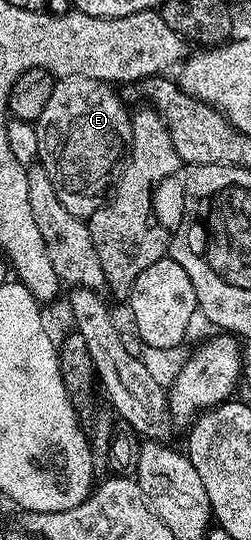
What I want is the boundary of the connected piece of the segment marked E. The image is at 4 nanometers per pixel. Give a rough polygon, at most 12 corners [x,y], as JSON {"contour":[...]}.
{"contour":[[54,81],[35,123],[63,208],[107,201],[133,138],[110,83]]}

